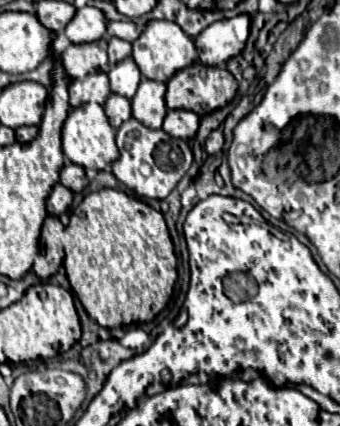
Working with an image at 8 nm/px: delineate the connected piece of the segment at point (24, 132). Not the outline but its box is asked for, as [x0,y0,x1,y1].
[16,126,38,142]

